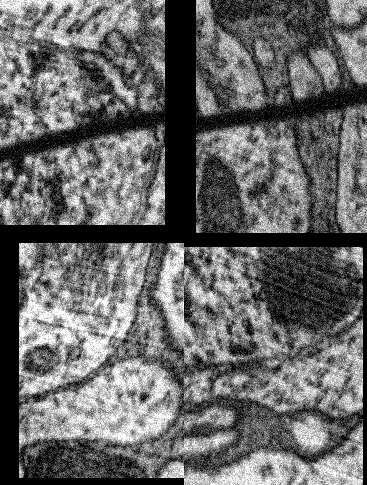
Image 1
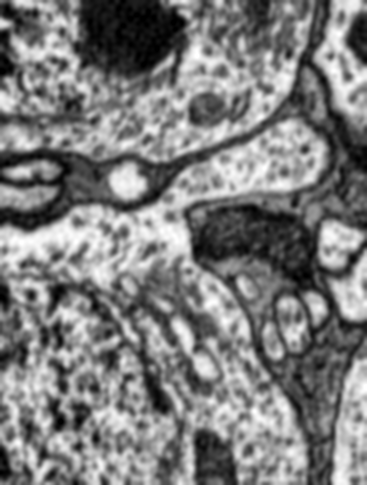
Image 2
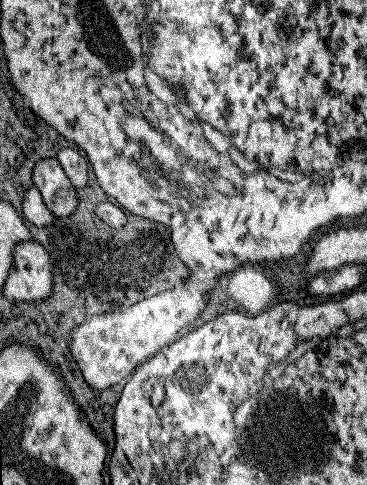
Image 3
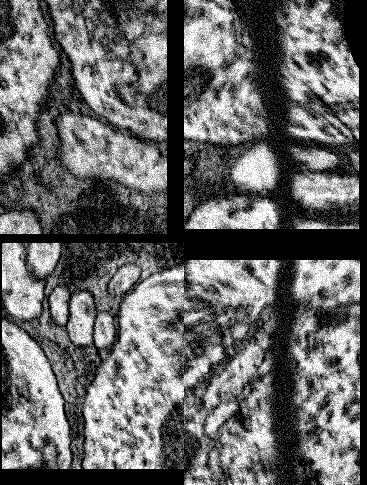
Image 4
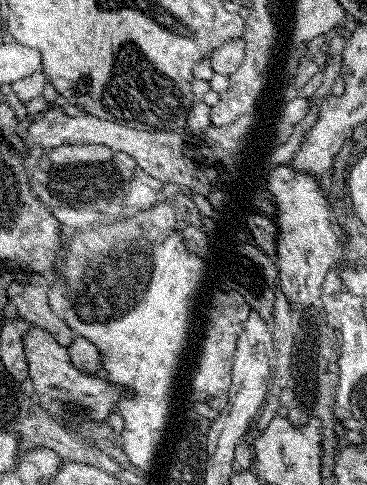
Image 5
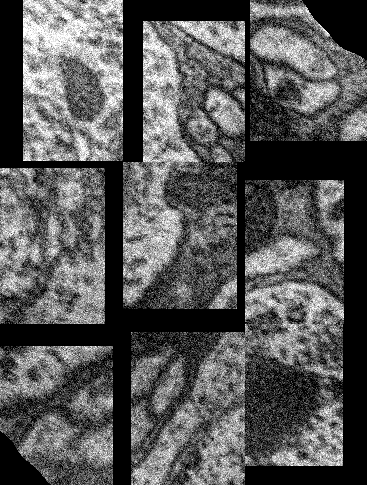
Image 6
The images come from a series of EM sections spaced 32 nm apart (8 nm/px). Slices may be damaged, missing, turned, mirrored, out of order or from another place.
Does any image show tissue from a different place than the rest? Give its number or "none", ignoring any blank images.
5

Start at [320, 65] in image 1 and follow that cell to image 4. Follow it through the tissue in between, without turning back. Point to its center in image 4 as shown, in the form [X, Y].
[58, 303]

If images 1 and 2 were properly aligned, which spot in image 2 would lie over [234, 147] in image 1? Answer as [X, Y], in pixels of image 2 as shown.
[229, 426]

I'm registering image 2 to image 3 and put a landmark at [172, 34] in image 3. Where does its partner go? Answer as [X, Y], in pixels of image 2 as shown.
[145, 448]

